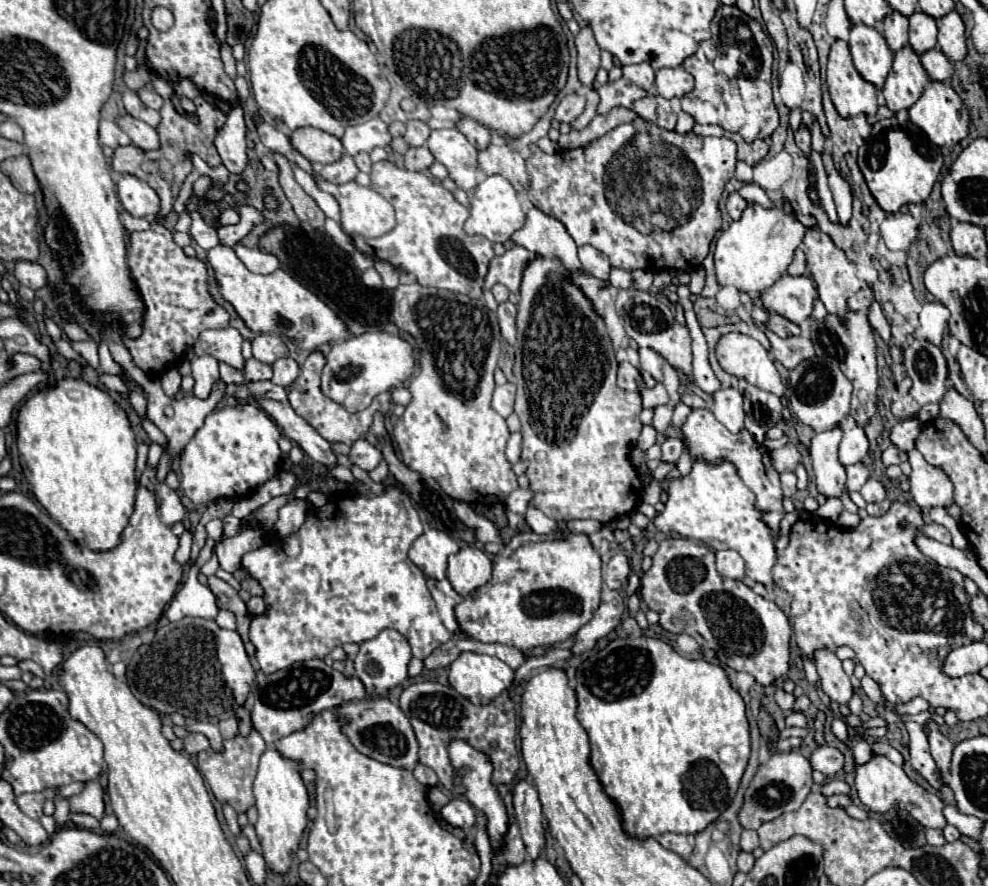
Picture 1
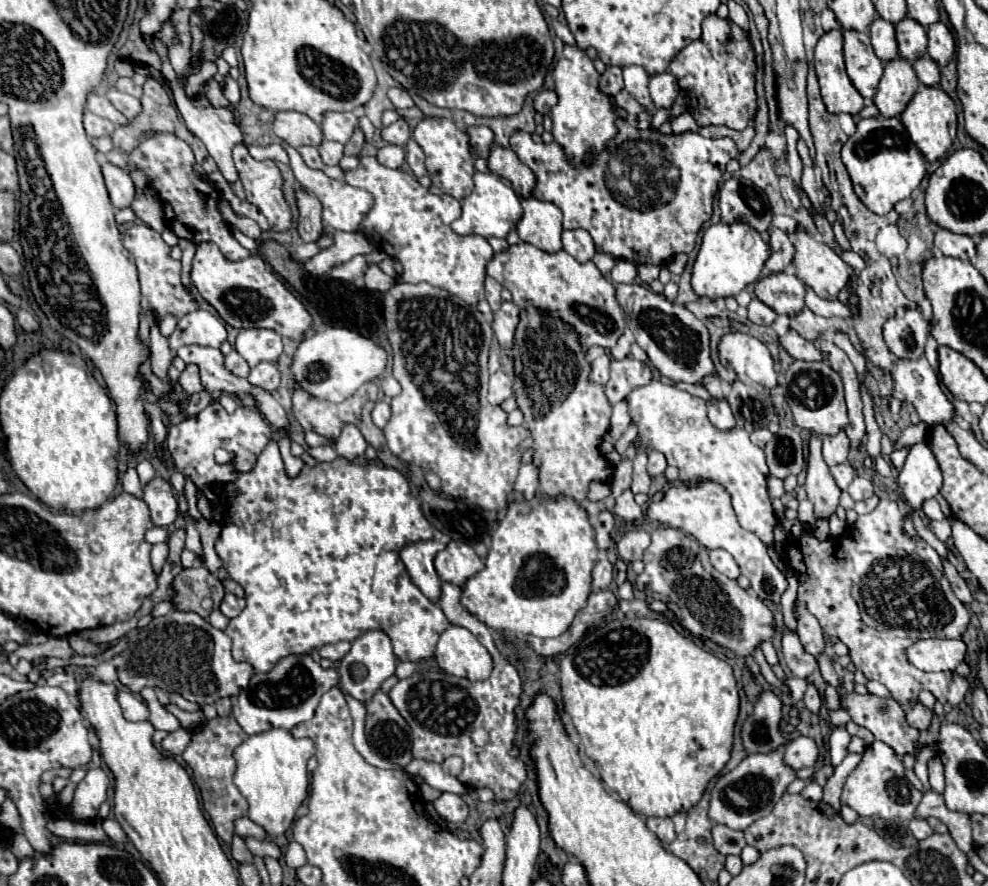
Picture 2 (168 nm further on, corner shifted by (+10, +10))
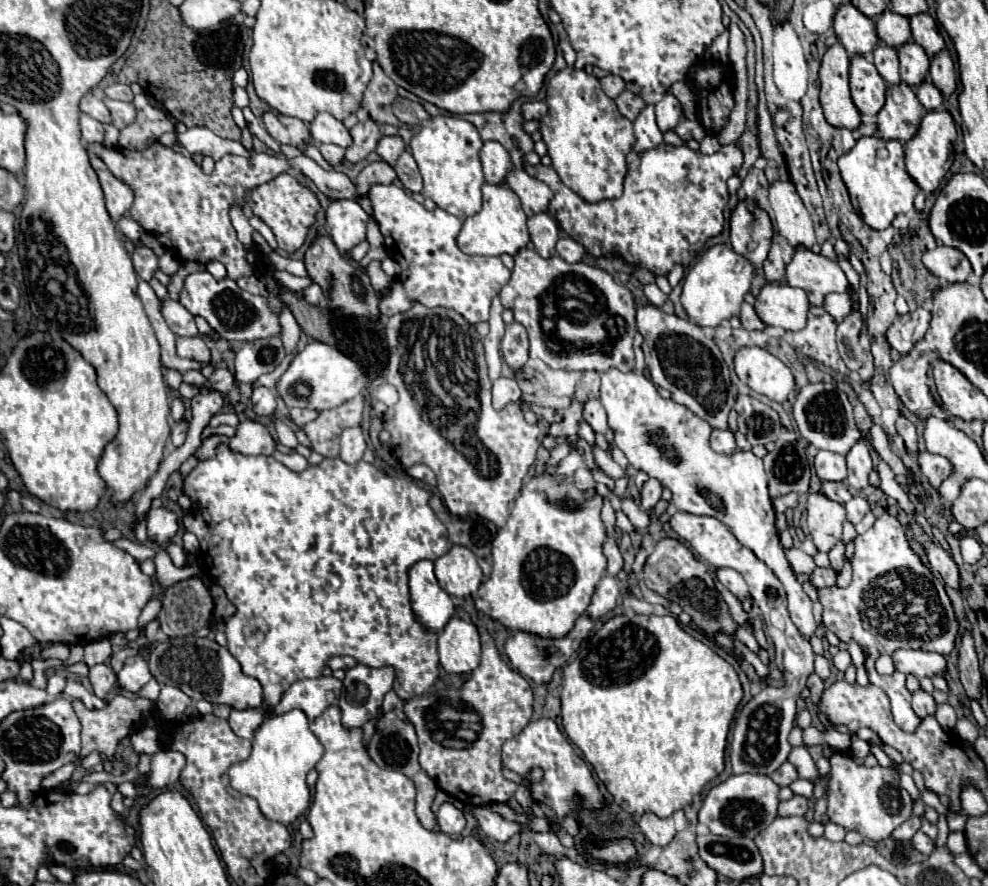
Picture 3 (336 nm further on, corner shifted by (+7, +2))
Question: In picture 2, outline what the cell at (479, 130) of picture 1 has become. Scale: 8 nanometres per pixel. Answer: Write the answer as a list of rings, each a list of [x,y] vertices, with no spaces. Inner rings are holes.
[[[469,127],[467,133],[469,133],[469,141],[471,141],[473,151],[479,157],[487,159],[489,157],[489,149],[493,145],[493,131],[489,127]]]

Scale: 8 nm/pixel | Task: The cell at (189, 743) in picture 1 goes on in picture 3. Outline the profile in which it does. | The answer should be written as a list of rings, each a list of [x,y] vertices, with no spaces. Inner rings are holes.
[[[162,749],[162,751],[154,753],[154,757],[152,757],[150,785],[156,787],[156,789],[164,789],[164,787],[176,783],[178,777],[180,777],[180,771],[184,767],[184,763],[186,763],[186,759],[178,751]]]

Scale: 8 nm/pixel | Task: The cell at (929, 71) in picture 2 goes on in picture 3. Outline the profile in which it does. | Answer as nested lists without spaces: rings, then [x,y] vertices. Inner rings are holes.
[[[922,81],[916,89],[916,97],[920,99],[920,103],[930,111],[930,109],[940,109],[942,107],[942,93],[938,91],[938,87],[932,81]]]

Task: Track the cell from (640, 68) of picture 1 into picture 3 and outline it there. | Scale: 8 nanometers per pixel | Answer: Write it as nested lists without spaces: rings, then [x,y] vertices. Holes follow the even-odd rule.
[[[646,103],[646,107],[640,111],[638,119],[634,121],[634,135],[638,141],[634,143],[632,151],[636,151],[636,153],[658,147],[662,143],[662,131],[656,125],[652,103]]]

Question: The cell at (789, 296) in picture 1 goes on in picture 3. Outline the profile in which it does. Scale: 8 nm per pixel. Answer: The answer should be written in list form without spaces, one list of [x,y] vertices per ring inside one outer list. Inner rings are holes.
[[[766,283],[756,297],[754,309],[766,325],[798,331],[806,325],[810,303],[802,289],[786,283]]]

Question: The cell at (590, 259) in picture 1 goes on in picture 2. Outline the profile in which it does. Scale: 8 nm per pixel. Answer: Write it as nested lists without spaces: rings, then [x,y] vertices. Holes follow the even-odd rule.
[[[573,229],[573,231],[563,231],[563,251],[567,251],[571,257],[579,259],[581,263],[593,259],[595,255],[595,245],[593,239],[587,231],[583,229]]]

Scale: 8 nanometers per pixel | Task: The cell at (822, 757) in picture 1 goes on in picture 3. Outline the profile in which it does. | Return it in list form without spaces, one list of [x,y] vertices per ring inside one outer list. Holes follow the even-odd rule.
[[[786,761],[786,763],[784,763],[778,771],[774,771],[770,777],[772,777],[774,783],[778,783],[780,787],[784,787],[784,785],[790,785],[794,779],[798,779],[798,769],[796,769],[792,763]]]

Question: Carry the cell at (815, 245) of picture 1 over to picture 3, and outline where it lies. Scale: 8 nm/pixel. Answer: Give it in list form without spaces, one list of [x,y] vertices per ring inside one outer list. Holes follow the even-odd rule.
[[[796,247],[794,259],[786,267],[788,285],[806,291],[810,305],[822,307],[828,293],[846,293],[848,279],[844,271],[828,257],[812,253],[806,247]]]

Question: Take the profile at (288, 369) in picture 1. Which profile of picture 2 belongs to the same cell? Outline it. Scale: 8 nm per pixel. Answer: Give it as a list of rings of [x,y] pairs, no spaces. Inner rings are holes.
[[[259,363],[257,367],[251,369],[249,373],[249,383],[267,391],[267,393],[273,393],[277,387],[279,387],[279,369],[275,363]]]

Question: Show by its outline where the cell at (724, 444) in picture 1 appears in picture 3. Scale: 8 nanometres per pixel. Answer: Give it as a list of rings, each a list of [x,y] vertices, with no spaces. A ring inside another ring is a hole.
[[[618,369],[602,373],[600,401],[608,413],[608,425],[614,431],[614,441],[624,451],[630,465],[648,473],[650,477],[656,477],[664,487],[668,487],[672,491],[672,503],[678,511],[712,515],[726,523],[736,535],[736,539],[744,547],[752,549],[756,557],[762,559],[782,581],[788,595],[790,619],[794,621],[802,637],[810,639],[816,631],[816,621],[812,617],[812,601],[790,571],[786,555],[780,549],[780,539],[774,525],[774,507],[768,497],[768,477],[762,459],[758,459],[752,451],[744,449],[736,449],[734,455],[718,455],[716,451],[712,451],[708,443],[710,425],[704,419],[698,419],[698,415],[694,415],[680,403],[674,403],[672,399],[662,399],[656,385],[642,373],[622,373]],[[656,435],[664,437],[666,445],[654,441]],[[702,493],[716,495],[722,501],[722,509],[710,507]]]

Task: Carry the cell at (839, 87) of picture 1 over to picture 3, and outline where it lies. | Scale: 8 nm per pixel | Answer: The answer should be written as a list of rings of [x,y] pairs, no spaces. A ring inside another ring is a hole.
[[[834,43],[826,49],[820,65],[820,103],[826,121],[834,127],[856,129],[862,113],[854,105],[848,87],[848,65],[850,55],[842,43]]]

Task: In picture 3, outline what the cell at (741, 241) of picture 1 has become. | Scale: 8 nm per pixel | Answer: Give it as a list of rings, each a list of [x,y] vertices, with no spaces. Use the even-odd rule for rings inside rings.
[[[714,245],[688,271],[680,297],[682,307],[690,319],[696,319],[700,327],[716,327],[722,319],[730,319],[732,315],[740,313],[744,295],[752,287],[752,277],[754,265],[748,259],[742,259],[742,255],[738,255],[730,245]]]

